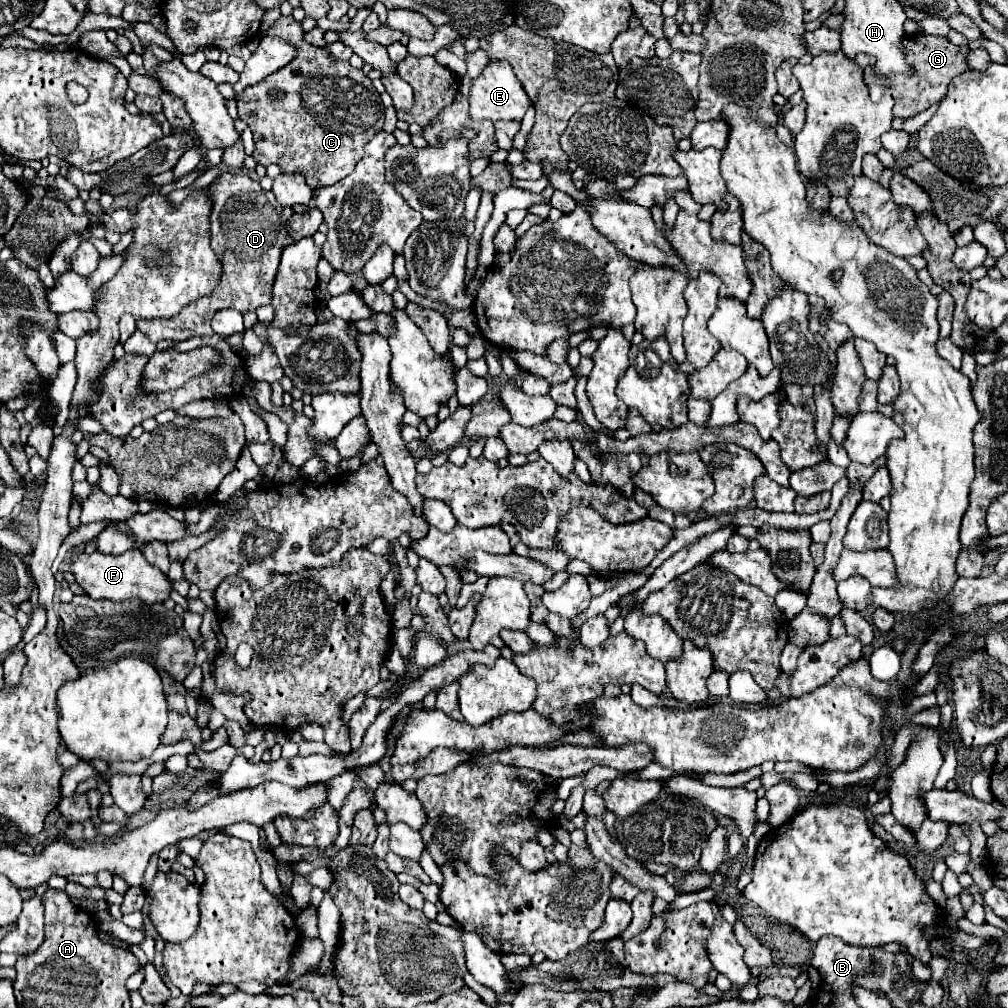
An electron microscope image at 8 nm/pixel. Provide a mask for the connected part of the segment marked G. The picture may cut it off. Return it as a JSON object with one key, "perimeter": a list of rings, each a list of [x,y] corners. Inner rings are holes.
{"perimeter":[[[911,35],[909,43],[909,63],[917,67],[917,75],[905,79],[905,75],[897,75],[893,81],[893,115],[895,117],[913,117],[925,109],[929,109],[933,103],[939,103],[947,95],[947,85],[955,75],[961,75],[967,71],[967,47],[953,45],[947,37],[939,35]]]}

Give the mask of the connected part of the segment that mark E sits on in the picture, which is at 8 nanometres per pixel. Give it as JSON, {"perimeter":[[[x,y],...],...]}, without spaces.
{"perimeter":[[[491,61],[487,65],[487,69],[473,81],[469,105],[471,105],[471,115],[477,121],[483,121],[483,119],[489,119],[493,123],[497,123],[497,121],[523,121],[527,109],[531,107],[531,99],[523,91],[523,87],[521,87],[517,75],[513,73],[513,69],[509,67],[509,63]]]}

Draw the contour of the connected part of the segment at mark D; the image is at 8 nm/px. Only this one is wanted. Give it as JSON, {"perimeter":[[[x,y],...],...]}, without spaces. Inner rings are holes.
{"perimeter":[[[223,172],[210,185],[212,186],[209,186],[209,197],[213,202],[209,217],[211,249],[215,251],[223,267],[221,281],[213,293],[189,303],[171,319],[137,319],[137,329],[145,337],[153,339],[153,343],[161,339],[183,341],[193,335],[211,335],[211,319],[217,311],[235,307],[237,311],[247,313],[255,311],[261,305],[267,305],[271,301],[271,291],[279,269],[281,253],[285,245],[295,243],[295,239],[287,231],[283,207],[275,201],[275,195],[271,191],[261,189],[259,181],[251,179],[249,175],[245,177],[241,173]],[[214,182],[217,185],[213,185]]]}

